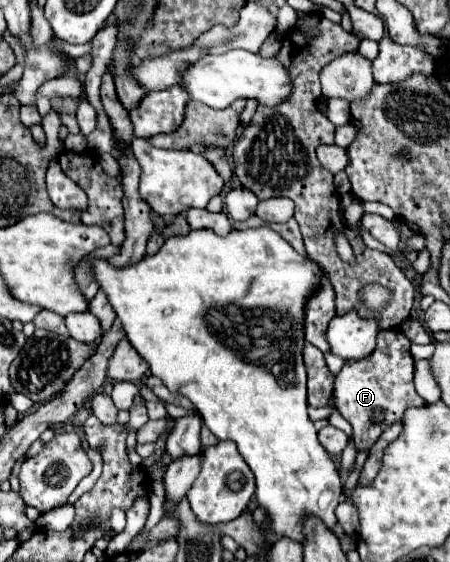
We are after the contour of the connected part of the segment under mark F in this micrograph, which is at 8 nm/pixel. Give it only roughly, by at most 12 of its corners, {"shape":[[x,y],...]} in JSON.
{"shape":[[379,331],[375,351],[345,363],[335,403],[369,451],[409,407],[411,341]]}

